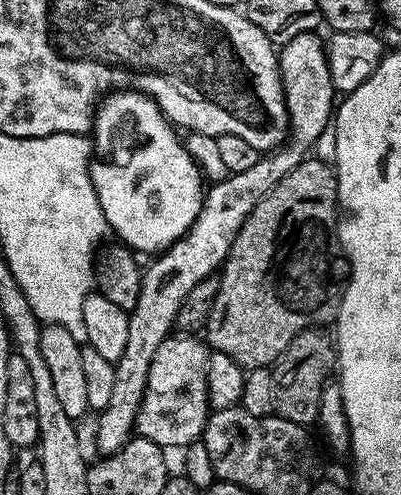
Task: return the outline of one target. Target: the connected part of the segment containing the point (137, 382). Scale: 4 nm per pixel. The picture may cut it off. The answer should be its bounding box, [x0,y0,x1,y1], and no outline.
[94,31,336,457]

